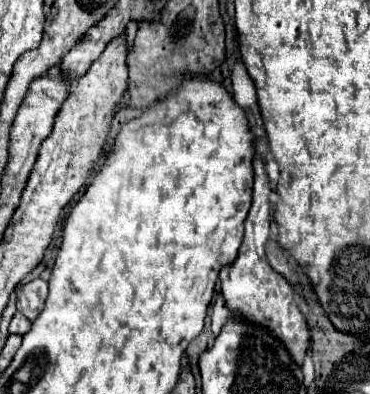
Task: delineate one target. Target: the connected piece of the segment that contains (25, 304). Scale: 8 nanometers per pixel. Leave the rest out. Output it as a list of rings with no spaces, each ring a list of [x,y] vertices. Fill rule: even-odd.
[[[41,277],[29,281],[17,291],[17,311],[21,311],[29,321],[35,321],[35,317],[41,313],[45,305],[47,293],[49,293],[47,281],[43,281]]]

